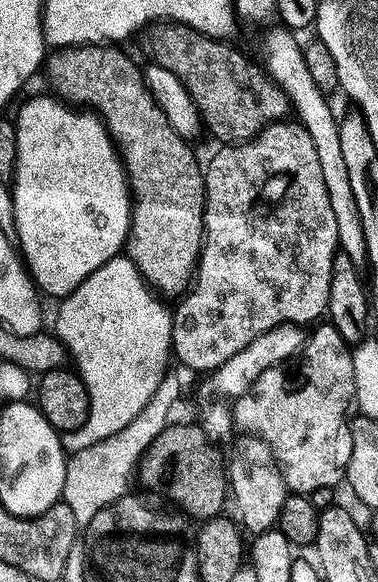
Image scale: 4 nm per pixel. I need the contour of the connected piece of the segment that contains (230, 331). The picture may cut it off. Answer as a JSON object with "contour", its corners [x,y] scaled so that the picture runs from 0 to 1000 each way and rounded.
{"contour":[[[722,213],[669,241],[574,258],[553,289],[548,282],[540,290],[542,416],[516,493],[476,510],[479,524],[455,538],[455,610],[466,624],[529,643],[574,639],[622,608],[643,608],[664,588],[751,557],[836,558],[870,526],[881,459],[902,424],[897,381],[886,381],[844,258],[804,213]]]}

